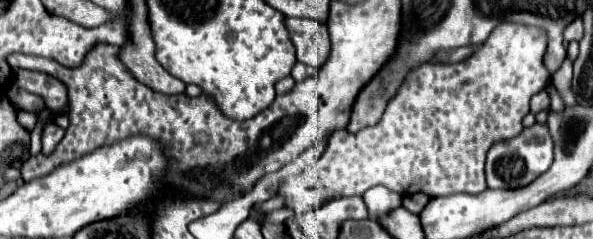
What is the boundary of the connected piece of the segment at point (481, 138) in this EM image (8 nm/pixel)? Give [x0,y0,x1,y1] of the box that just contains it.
[274,24,550,216]

